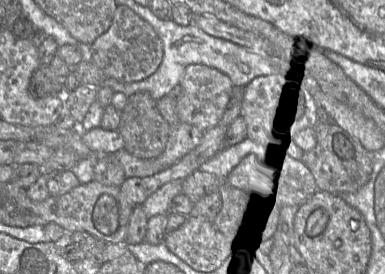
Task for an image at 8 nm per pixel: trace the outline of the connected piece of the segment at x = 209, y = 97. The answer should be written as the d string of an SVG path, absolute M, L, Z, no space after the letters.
M189 64L185 68L181 86L182 92L177 101L179 119L204 132L217 126L232 95L233 83L230 78L213 67L202 64Z

